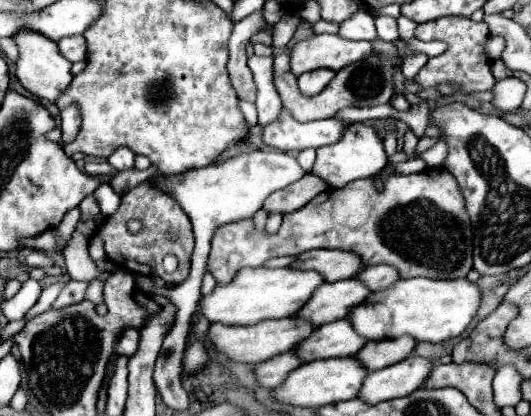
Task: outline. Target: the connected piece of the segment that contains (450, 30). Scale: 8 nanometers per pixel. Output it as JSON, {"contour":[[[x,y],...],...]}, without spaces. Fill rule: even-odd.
{"contour":[[[443,17],[443,19],[435,19],[435,21],[427,21],[423,25],[417,25],[415,37],[421,41],[445,41],[449,45],[449,49],[443,55],[429,59],[419,71],[417,83],[421,83],[423,87],[435,87],[437,83],[443,83],[443,81],[459,83],[465,93],[483,93],[483,91],[491,91],[495,87],[497,79],[493,77],[491,61],[487,59],[487,55],[483,51],[483,43],[489,37],[487,23],[483,23],[483,21],[475,23],[475,21],[463,19],[463,17]]]}

